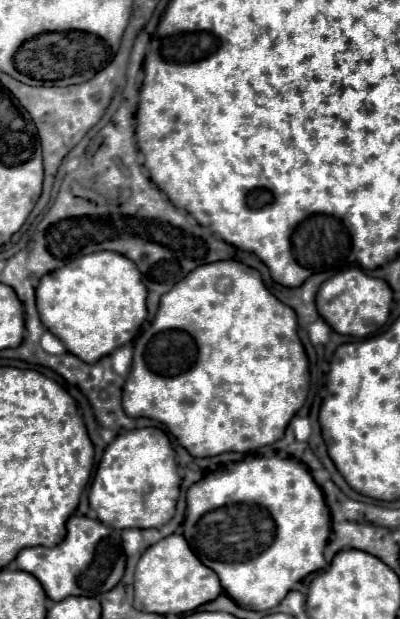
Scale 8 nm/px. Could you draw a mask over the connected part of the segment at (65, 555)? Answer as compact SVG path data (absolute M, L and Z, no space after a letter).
M72 516L68 520L68 534L58 546L24 548L16 556L16 566L34 574L44 586L48 598L54 602L68 596L100 596L112 590L124 574L124 564L126 556L122 550L120 532L88 516Z

